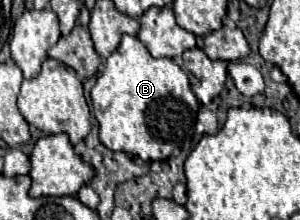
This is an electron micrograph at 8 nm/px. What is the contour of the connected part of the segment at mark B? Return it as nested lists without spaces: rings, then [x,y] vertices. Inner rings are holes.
[[[122,36],[120,48],[106,58],[106,68],[98,75],[90,92],[92,110],[100,124],[100,142],[114,152],[140,156],[146,162],[166,160],[194,132],[200,102],[192,92],[194,78],[182,70],[172,58],[152,58],[136,36]]]

